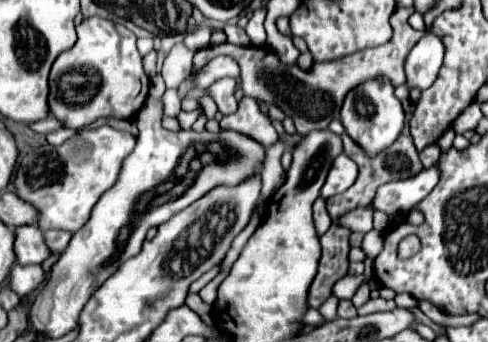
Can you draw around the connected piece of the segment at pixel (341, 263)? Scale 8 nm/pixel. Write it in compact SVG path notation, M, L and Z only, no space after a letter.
M337 223L331 225L331 229L321 237L321 259L317 275L309 287L307 303L313 309L319 309L319 305L331 297L331 287L337 279L347 275L347 253L349 253L349 229L337 227Z

